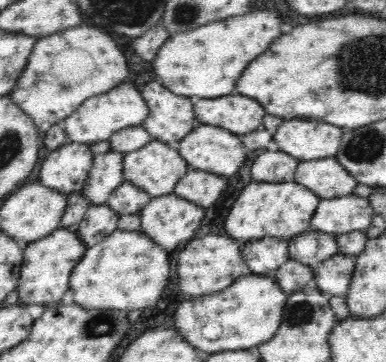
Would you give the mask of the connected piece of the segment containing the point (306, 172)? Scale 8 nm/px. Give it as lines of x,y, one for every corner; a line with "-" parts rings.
321,158
305,164
301,162
295,174
295,182
315,192
321,200
349,195
358,185
355,178
343,170
337,158

